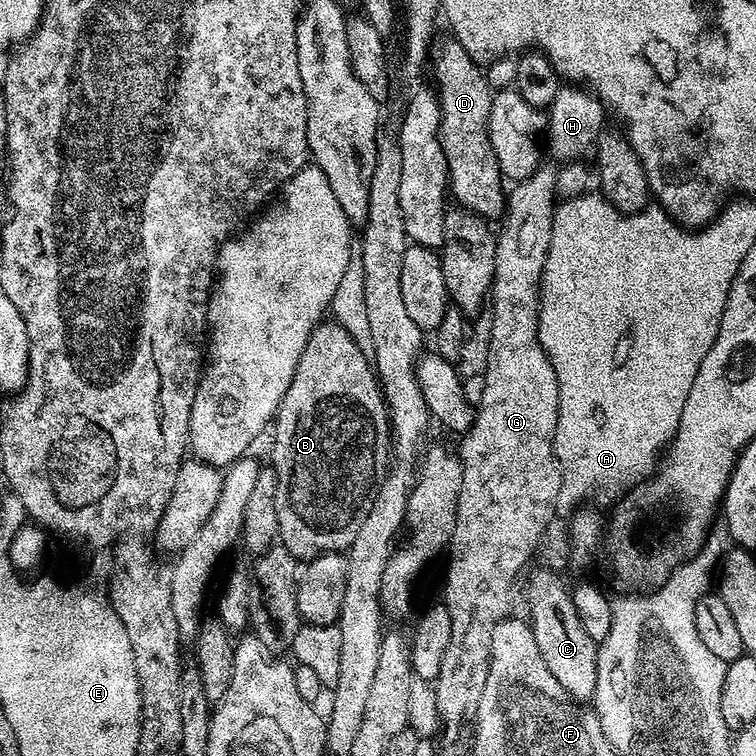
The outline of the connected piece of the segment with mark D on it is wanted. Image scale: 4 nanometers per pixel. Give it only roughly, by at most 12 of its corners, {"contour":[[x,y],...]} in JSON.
{"contour":[[451,34],[427,59],[440,101],[447,187],[459,207],[503,217],[485,69]]}

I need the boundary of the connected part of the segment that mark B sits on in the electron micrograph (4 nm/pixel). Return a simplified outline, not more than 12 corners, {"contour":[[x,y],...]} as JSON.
{"contour":[[317,324],[274,417],[278,540],[350,548],[385,399],[365,349]]}

